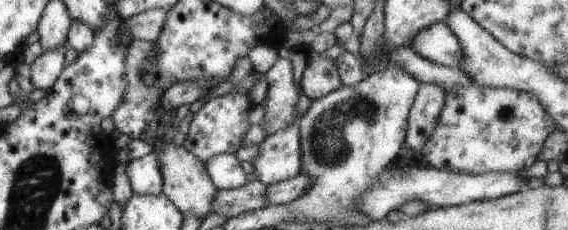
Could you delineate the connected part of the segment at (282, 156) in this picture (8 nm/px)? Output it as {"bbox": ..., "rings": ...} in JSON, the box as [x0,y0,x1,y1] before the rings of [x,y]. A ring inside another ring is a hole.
{"bbox":[247,94,312,186],"rings":[[[304,94],[298,97],[297,117],[291,125],[268,135],[259,143],[259,151],[247,165],[252,179],[268,186],[299,174],[300,170],[300,133],[299,118],[312,101]]]}

